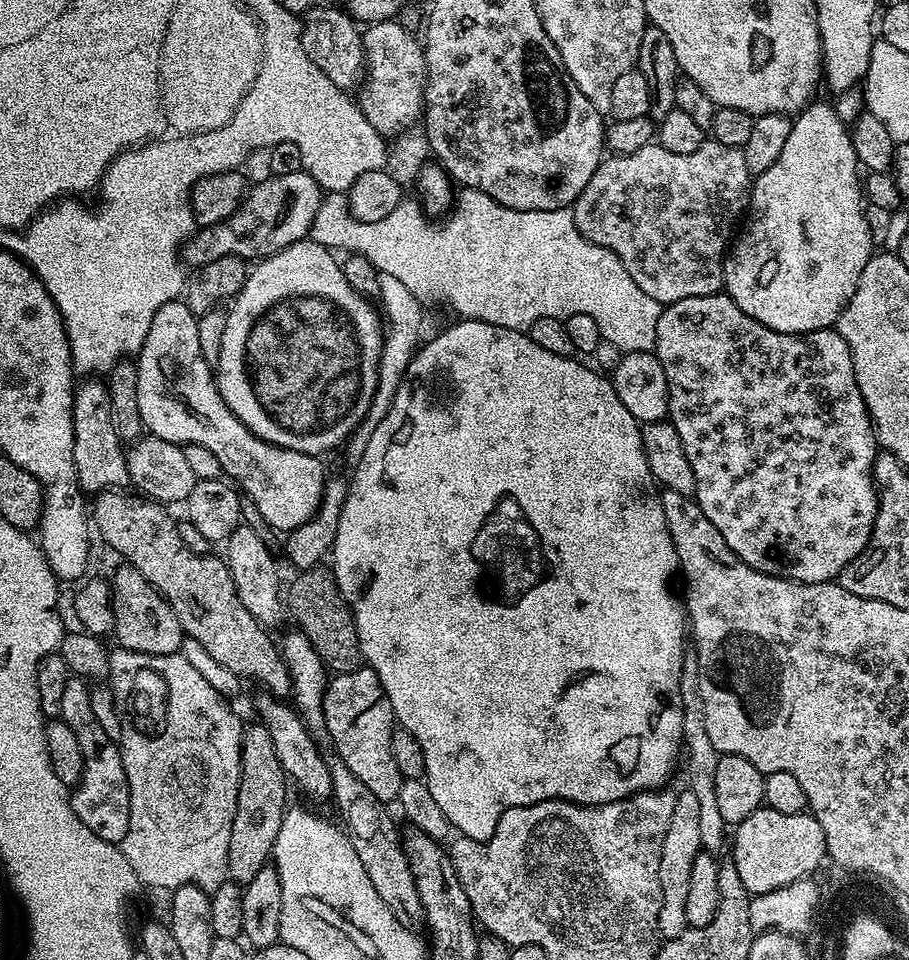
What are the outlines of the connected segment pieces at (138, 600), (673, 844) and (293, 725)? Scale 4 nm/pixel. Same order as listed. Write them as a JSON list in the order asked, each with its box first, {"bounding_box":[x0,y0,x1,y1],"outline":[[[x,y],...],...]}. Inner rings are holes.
[{"bounding_box":[110,563,185,654],"outline":[[[121,563],[120,569],[110,576],[114,622],[114,636],[120,639],[119,647],[142,654],[174,654],[184,647],[185,635],[178,622],[178,614],[168,604],[168,599],[159,592],[138,570]]]},{"bounding_box":[658,790,702,940],"outline":[[[689,790],[677,791],[670,826],[666,829],[666,838],[662,838],[662,862],[658,862],[658,882],[662,886],[658,930],[664,940],[678,938],[678,934],[689,928],[686,922],[686,893],[690,887],[690,870],[694,866],[694,858],[702,851],[700,815],[696,795]]]},{"bounding_box":[256,690,332,801],"outline":[[[260,690],[257,694],[256,712],[260,715],[257,716],[259,723],[264,724],[266,730],[270,730],[270,738],[274,741],[274,754],[278,754],[278,762],[285,777],[293,785],[296,783],[306,795],[313,796],[316,800],[327,801],[332,795],[330,770],[324,761],[321,745],[317,744],[315,738],[308,733],[300,713],[281,697],[274,696],[267,690]]]}]

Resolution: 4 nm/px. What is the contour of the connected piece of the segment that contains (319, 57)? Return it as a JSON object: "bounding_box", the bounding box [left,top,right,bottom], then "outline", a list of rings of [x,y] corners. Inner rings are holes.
{"bounding_box":[300,7,365,90],"outline":[[[343,7],[311,8],[303,13],[300,41],[310,62],[314,62],[314,66],[334,82],[334,86],[352,90],[365,79],[364,38],[357,21]]]}

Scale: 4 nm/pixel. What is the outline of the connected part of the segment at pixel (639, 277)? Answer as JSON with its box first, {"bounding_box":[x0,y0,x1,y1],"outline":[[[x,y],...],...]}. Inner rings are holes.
{"bounding_box":[571,138,750,306],"outline":[[[711,138],[705,139],[694,154],[670,154],[670,150],[663,148],[659,142],[653,142],[634,150],[630,154],[612,154],[600,161],[598,170],[594,170],[594,178],[586,182],[586,190],[578,194],[575,204],[571,205],[574,214],[574,222],[578,230],[590,242],[618,254],[618,258],[630,270],[630,278],[638,282],[642,294],[650,294],[661,306],[667,306],[678,302],[682,298],[702,298],[703,296],[715,296],[724,286],[724,262],[726,253],[730,248],[730,241],[733,239],[732,227],[740,216],[740,211],[745,211],[750,200],[750,173],[746,170],[746,158],[742,148],[731,148],[722,146],[718,141]]]}

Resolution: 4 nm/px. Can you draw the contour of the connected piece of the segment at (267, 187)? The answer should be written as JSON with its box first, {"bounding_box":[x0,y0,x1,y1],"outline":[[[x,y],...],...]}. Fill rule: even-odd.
{"bounding_box":[182,170,322,265],"outline":[[[303,170],[285,176],[272,174],[268,178],[249,187],[243,202],[230,218],[221,224],[201,227],[193,235],[182,252],[185,265],[209,264],[214,262],[214,258],[223,256],[240,256],[245,262],[259,262],[311,233],[314,214],[318,214],[322,199],[320,183]]]}

